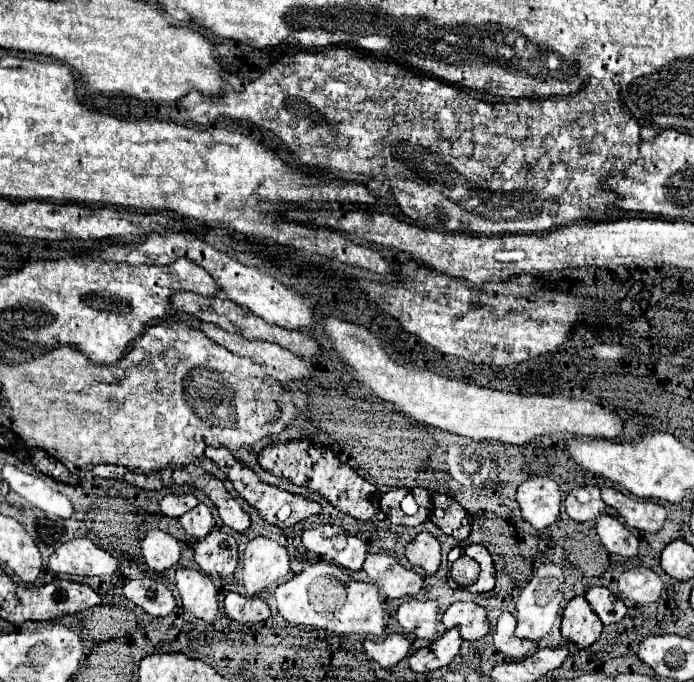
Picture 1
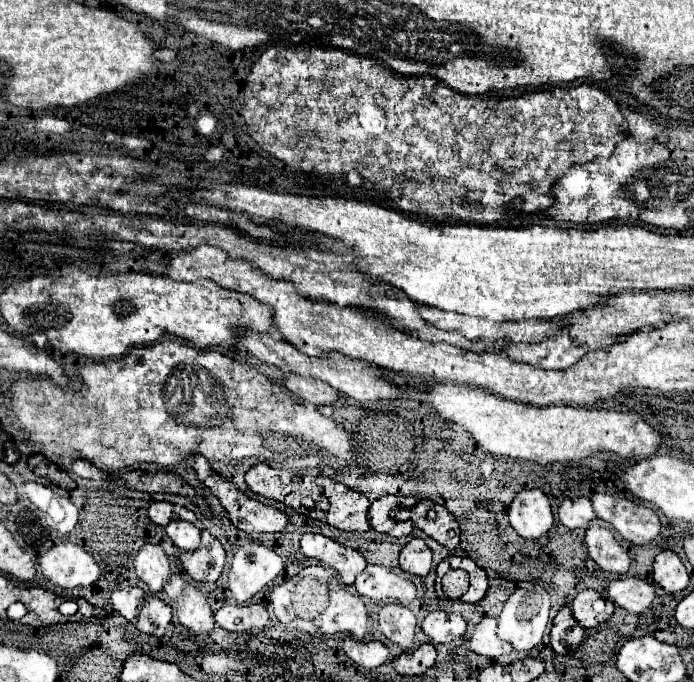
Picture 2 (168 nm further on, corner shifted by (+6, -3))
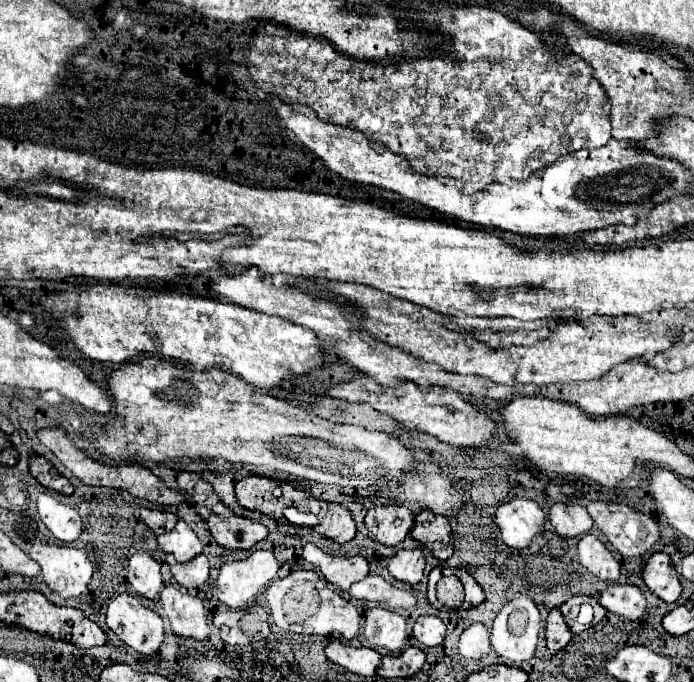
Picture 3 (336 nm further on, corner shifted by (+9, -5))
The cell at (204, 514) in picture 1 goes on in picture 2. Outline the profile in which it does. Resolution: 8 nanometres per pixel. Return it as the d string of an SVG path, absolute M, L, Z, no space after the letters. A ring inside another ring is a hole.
M171 520L165 526L167 536L173 540L173 544L179 550L197 550L199 548L199 540L201 540L201 530L187 520Z

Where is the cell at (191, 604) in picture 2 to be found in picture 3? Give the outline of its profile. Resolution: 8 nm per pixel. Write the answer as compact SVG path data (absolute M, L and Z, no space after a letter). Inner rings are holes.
M166 586L160 594L160 602L176 636L196 640L208 636L208 618L200 598L184 594L174 586Z

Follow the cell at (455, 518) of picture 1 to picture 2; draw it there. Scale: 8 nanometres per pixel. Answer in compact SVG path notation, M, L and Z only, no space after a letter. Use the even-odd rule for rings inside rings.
M421 500L417 506L409 508L407 512L409 512L409 518L415 522L415 526L419 526L427 536L435 538L439 544L443 544L451 550L459 544L459 534L461 534L459 524L445 506L433 504L431 500ZM427 510L435 510L437 518L435 520L425 518Z

